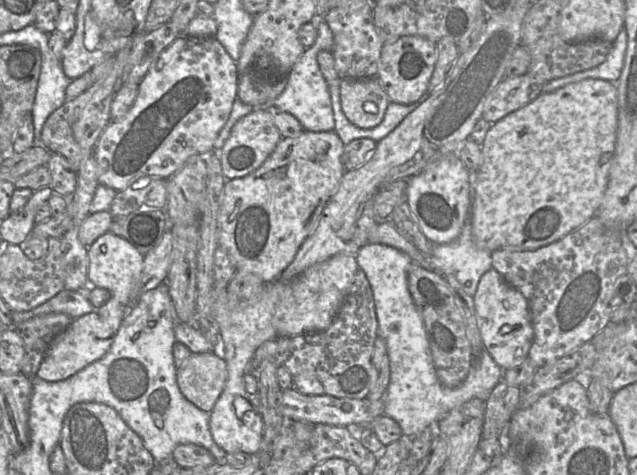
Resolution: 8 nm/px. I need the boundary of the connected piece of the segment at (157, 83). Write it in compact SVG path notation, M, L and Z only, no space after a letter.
M179 35L172 44L160 53L157 60L152 64L147 74L140 82L136 100L127 114L120 119L110 122L102 132L95 147L99 184L108 186L119 192L129 187L133 181L140 177L150 176L167 179L180 170L191 157L196 155L207 156L211 152L216 152L216 150L213 149L213 144L221 129L227 122L233 104L237 98L238 78L239 72L236 62L233 61L225 48L215 37L192 37Z

